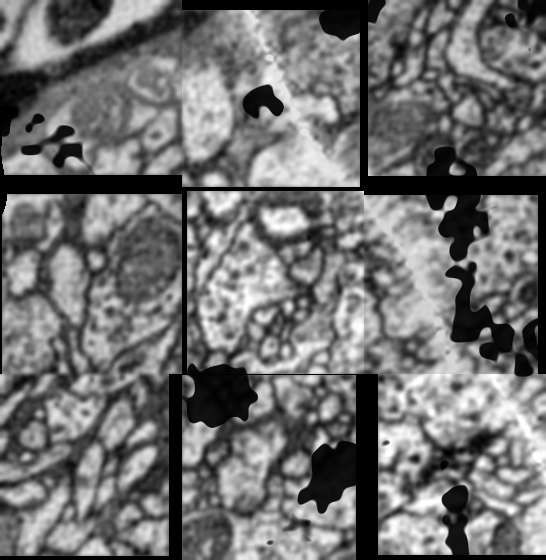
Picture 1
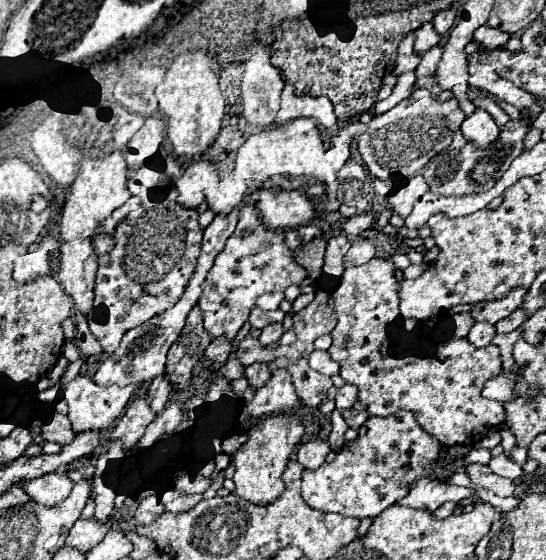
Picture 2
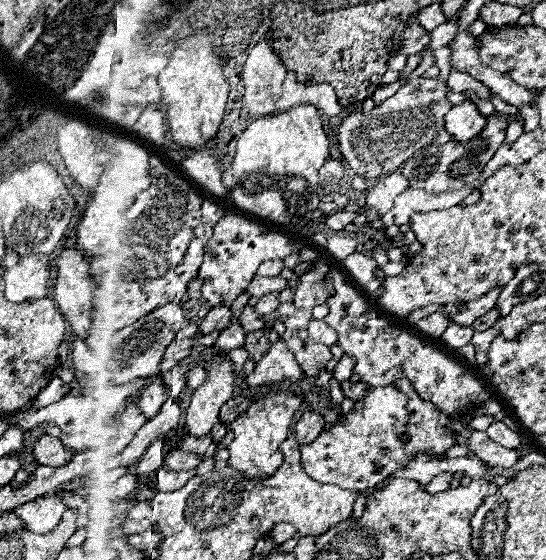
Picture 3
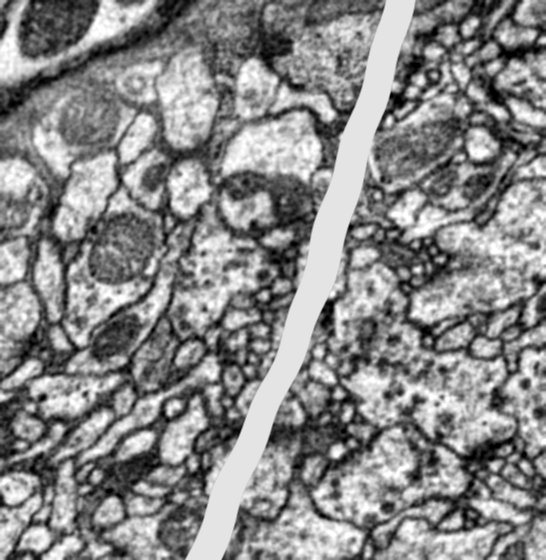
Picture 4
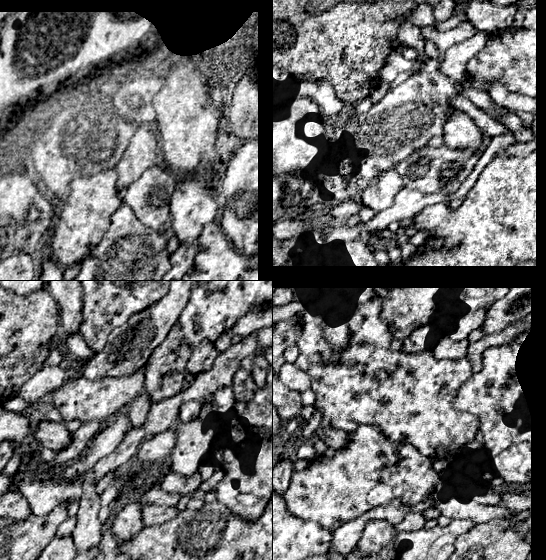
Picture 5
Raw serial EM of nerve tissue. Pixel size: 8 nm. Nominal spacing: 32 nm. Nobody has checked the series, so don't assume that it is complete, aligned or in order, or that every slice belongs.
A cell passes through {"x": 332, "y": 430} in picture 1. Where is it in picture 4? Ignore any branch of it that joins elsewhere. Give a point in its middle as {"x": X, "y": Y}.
{"x": 365, "y": 433}

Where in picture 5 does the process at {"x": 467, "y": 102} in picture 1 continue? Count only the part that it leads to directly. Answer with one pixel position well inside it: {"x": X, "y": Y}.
{"x": 461, "y": 133}

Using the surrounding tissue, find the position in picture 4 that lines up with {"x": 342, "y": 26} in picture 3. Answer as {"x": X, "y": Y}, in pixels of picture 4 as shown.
{"x": 338, "y": 32}

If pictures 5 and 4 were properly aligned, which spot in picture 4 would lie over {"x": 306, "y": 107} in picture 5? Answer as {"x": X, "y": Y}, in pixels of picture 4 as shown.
{"x": 303, "y": 118}

